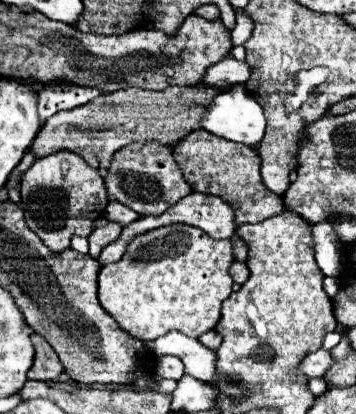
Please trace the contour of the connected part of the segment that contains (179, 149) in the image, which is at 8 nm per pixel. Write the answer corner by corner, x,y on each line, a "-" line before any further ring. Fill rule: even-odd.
198,128
174,146
174,158
182,166
184,176
188,178
188,182
192,182
196,192
216,194
226,202
234,202
236,224
256,224
284,210
282,198
264,186
260,178
260,156
252,146
220,140
204,128

